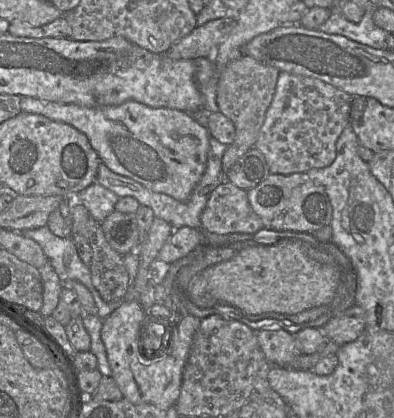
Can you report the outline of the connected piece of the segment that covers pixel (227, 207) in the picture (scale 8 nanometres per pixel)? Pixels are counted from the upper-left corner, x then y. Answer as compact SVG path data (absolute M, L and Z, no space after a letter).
M229 181L219 184L209 195L201 213L201 229L217 234L272 231L251 208L247 191Z

